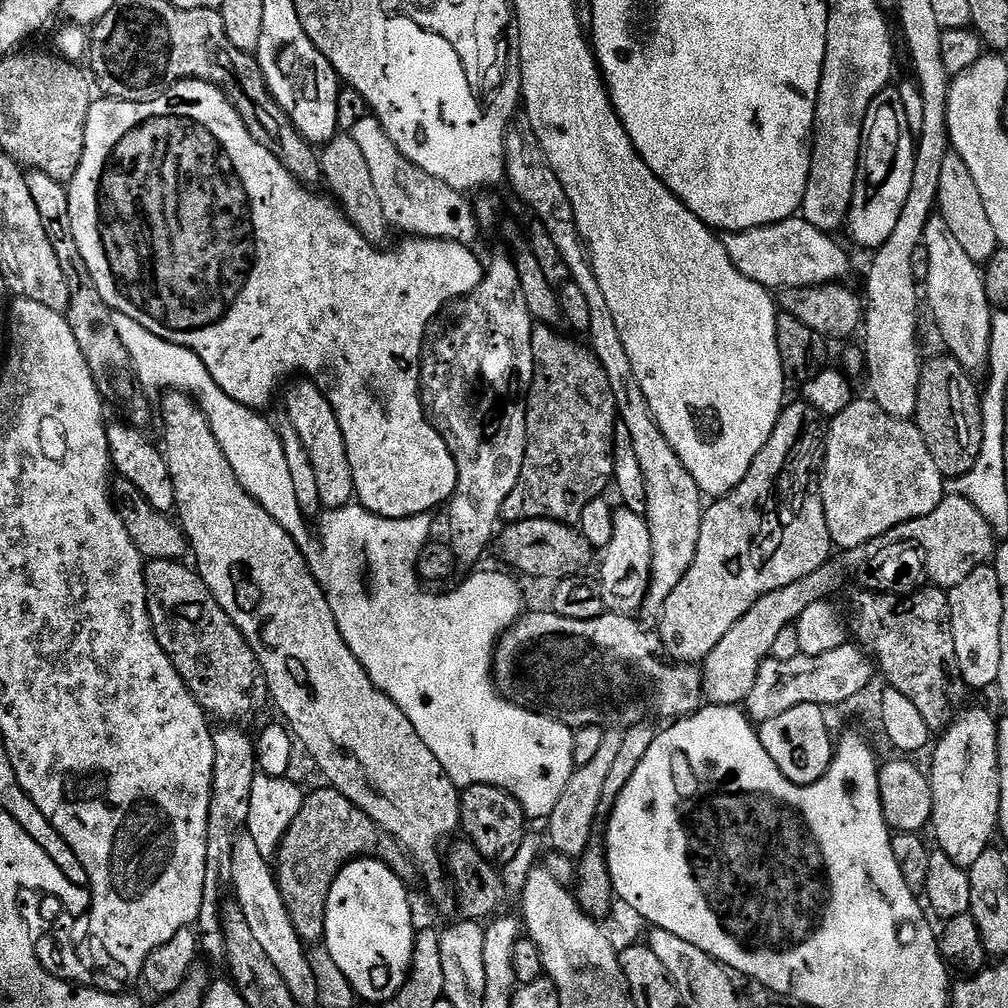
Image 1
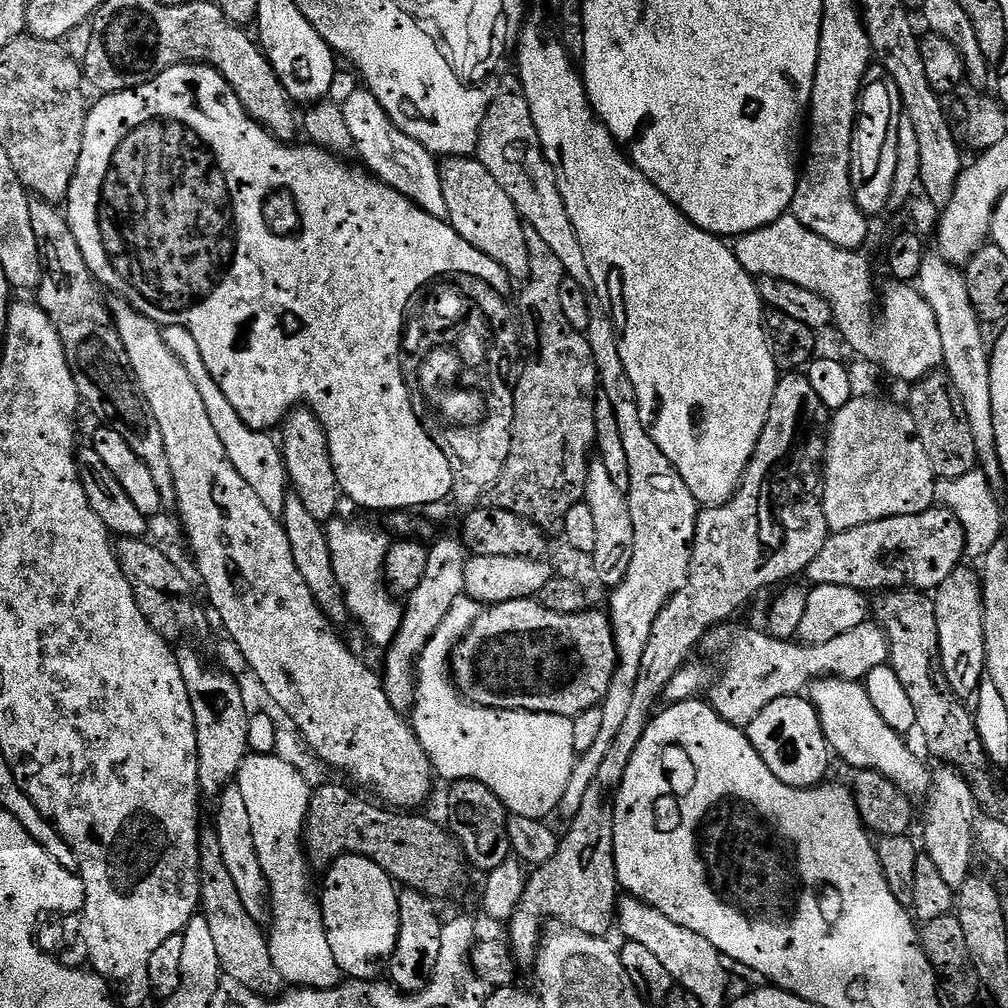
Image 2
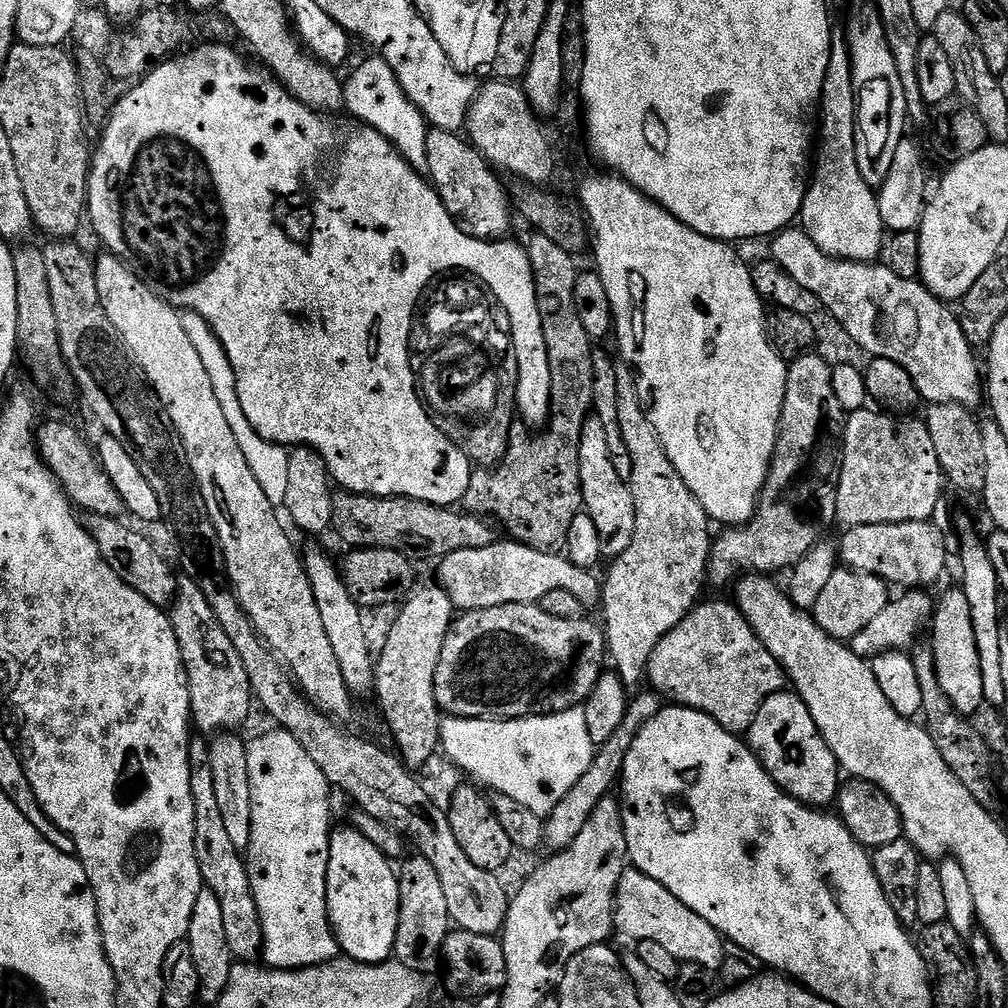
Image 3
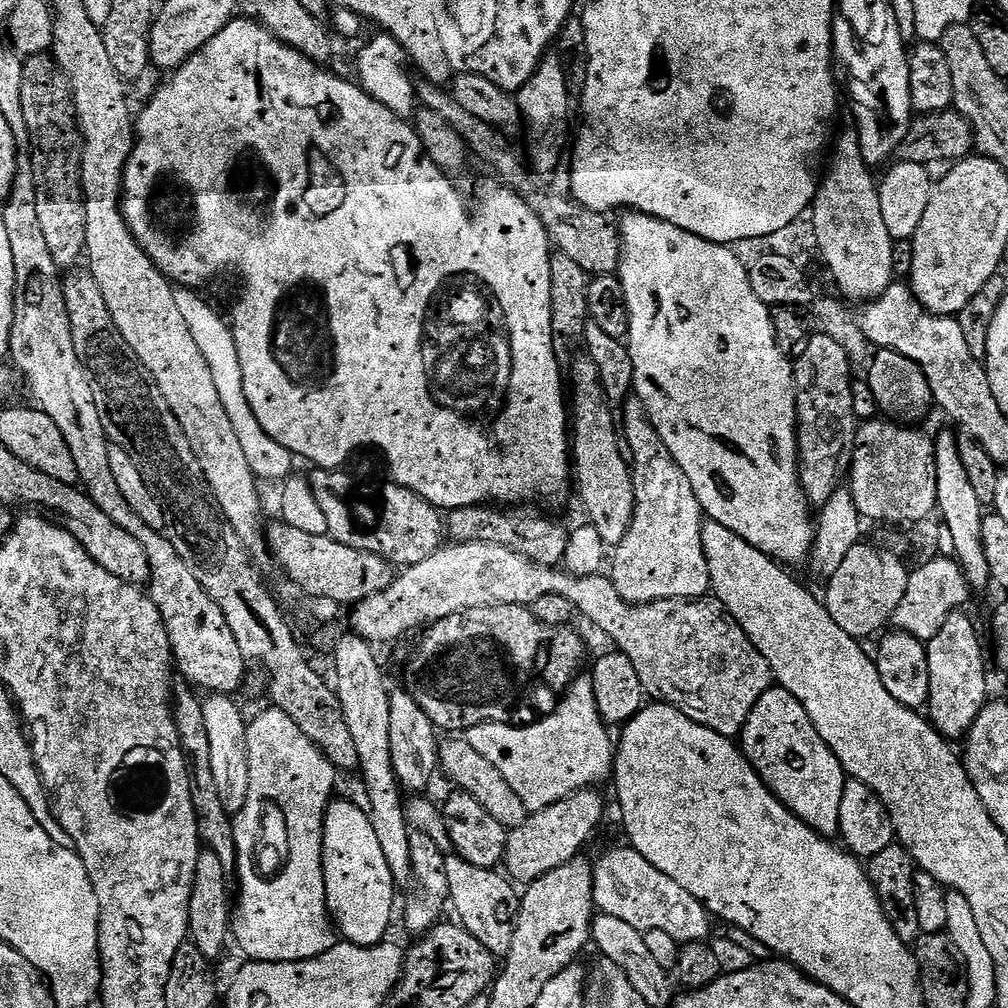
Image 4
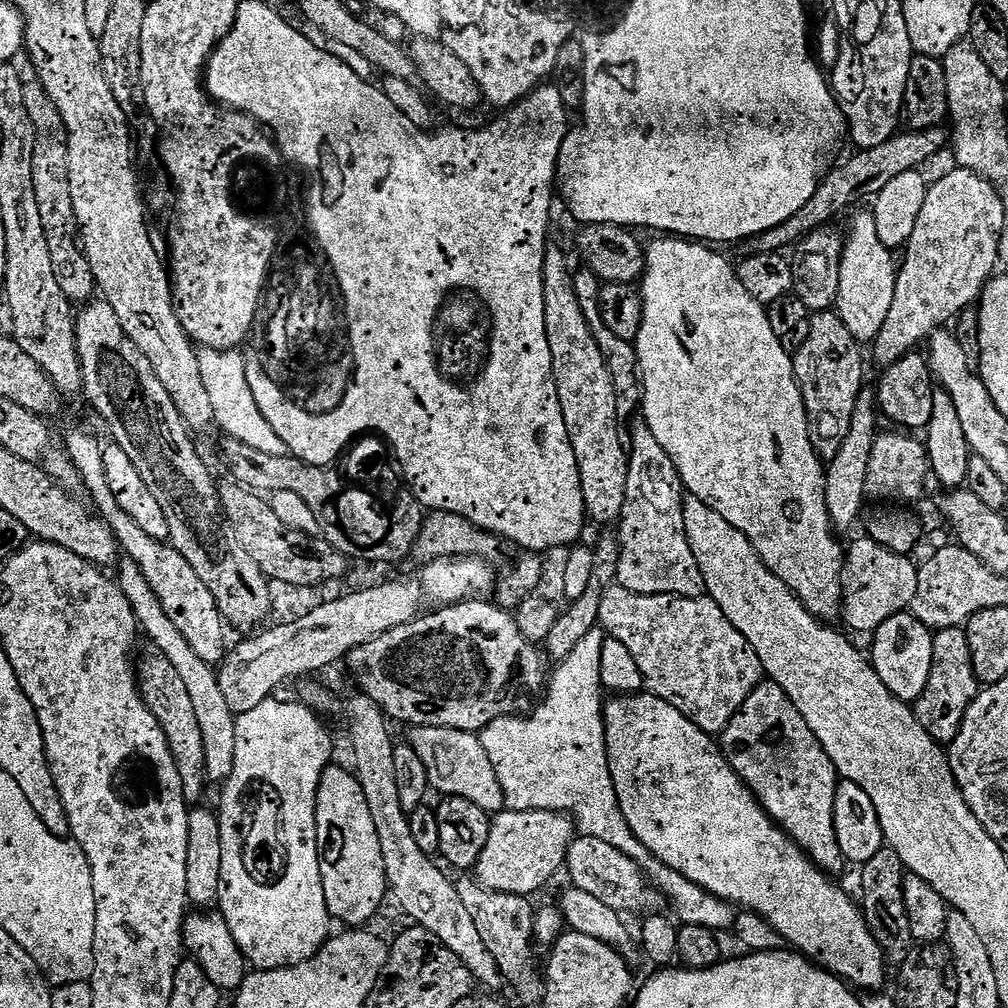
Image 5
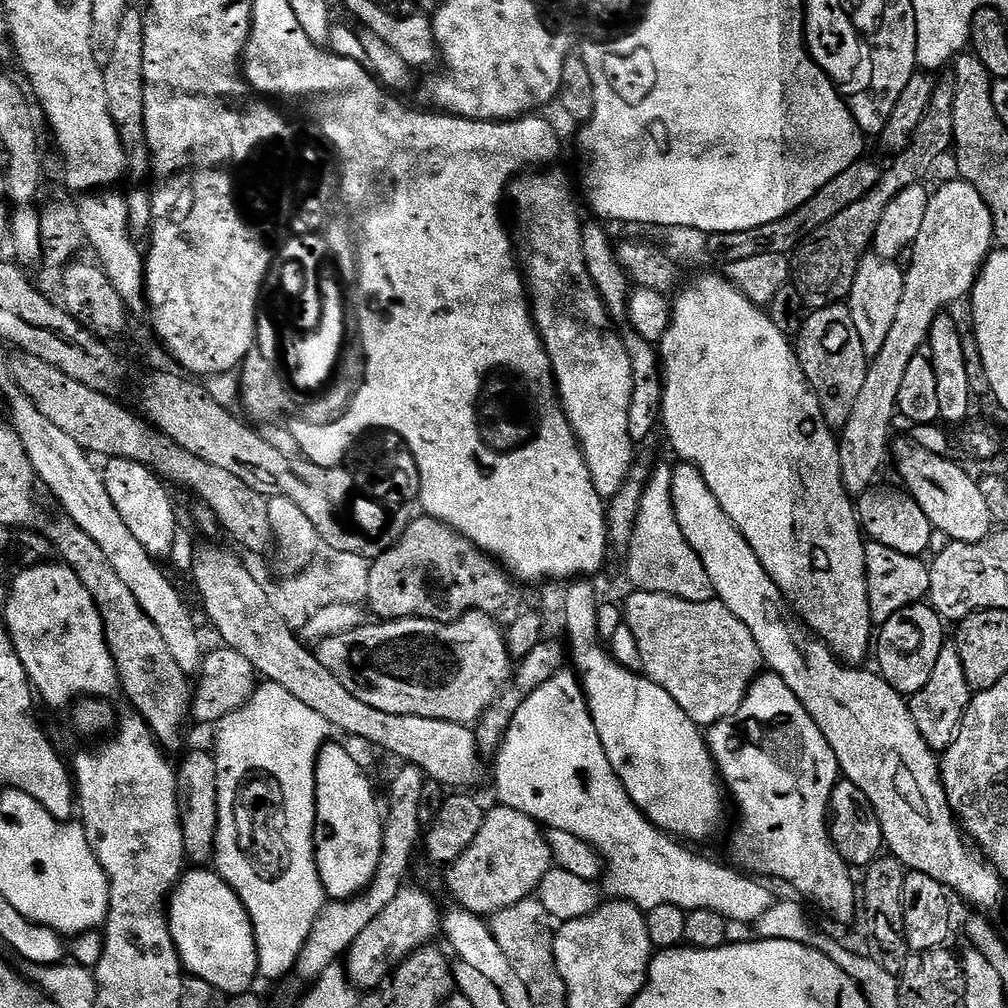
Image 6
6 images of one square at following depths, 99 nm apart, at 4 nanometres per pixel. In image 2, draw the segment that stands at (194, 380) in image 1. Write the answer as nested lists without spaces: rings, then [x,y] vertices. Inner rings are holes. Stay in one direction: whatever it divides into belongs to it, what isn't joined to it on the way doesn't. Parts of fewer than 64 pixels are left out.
[[[176,334],[171,337],[170,343],[172,351],[180,357],[180,360],[187,365],[189,372],[199,386],[203,394],[208,409],[210,410],[212,421],[215,422],[216,429],[219,430],[224,444],[227,446],[232,461],[235,462],[236,469],[256,490],[258,496],[266,502],[266,506],[271,512],[283,513],[284,503],[290,491],[290,481],[288,479],[288,468],[284,464],[284,454],[279,443],[271,440],[271,435],[263,432],[255,432],[250,426],[242,422],[242,418],[230,406],[226,394],[220,391],[219,383],[214,382],[210,370],[204,361],[204,355],[200,353],[200,344],[193,336]]]

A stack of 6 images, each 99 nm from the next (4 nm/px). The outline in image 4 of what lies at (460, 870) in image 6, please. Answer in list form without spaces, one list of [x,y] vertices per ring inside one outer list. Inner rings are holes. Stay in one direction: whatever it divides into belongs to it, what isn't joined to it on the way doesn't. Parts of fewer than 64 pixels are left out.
[[[596,790],[574,792],[557,804],[533,811],[522,826],[508,833],[508,848],[502,861],[503,867],[508,867],[507,875],[513,881],[527,886],[552,870],[558,870],[558,866],[566,866],[566,862],[585,851],[584,843],[591,838],[596,824],[603,820],[604,800]]]

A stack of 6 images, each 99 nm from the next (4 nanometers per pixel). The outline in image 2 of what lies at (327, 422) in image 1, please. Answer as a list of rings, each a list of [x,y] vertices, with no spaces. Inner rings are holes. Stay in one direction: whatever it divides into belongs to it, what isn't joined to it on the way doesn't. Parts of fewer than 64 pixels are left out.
[[[297,410],[289,415],[283,425],[283,432],[282,451],[291,487],[299,493],[314,518],[321,522],[331,521],[331,516],[340,508],[342,485],[332,461],[332,450],[324,423],[311,410]]]

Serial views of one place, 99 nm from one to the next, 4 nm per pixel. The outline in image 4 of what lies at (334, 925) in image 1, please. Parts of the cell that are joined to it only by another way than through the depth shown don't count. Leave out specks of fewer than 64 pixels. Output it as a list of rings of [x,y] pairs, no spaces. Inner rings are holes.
[[[336,798],[324,811],[325,900],[339,935],[349,944],[369,948],[387,937],[384,935],[392,924],[392,911],[398,908],[398,882],[392,877],[386,854],[382,854],[371,815],[361,805],[360,808]]]

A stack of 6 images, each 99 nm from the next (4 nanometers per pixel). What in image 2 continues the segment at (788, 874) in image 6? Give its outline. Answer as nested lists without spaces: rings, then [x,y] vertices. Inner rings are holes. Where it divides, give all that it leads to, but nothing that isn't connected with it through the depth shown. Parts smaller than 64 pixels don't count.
[[[803,695],[787,696],[770,702],[758,718],[749,724],[746,735],[758,750],[758,754],[783,784],[792,788],[815,788],[825,779],[828,772],[830,745],[816,705]]]

